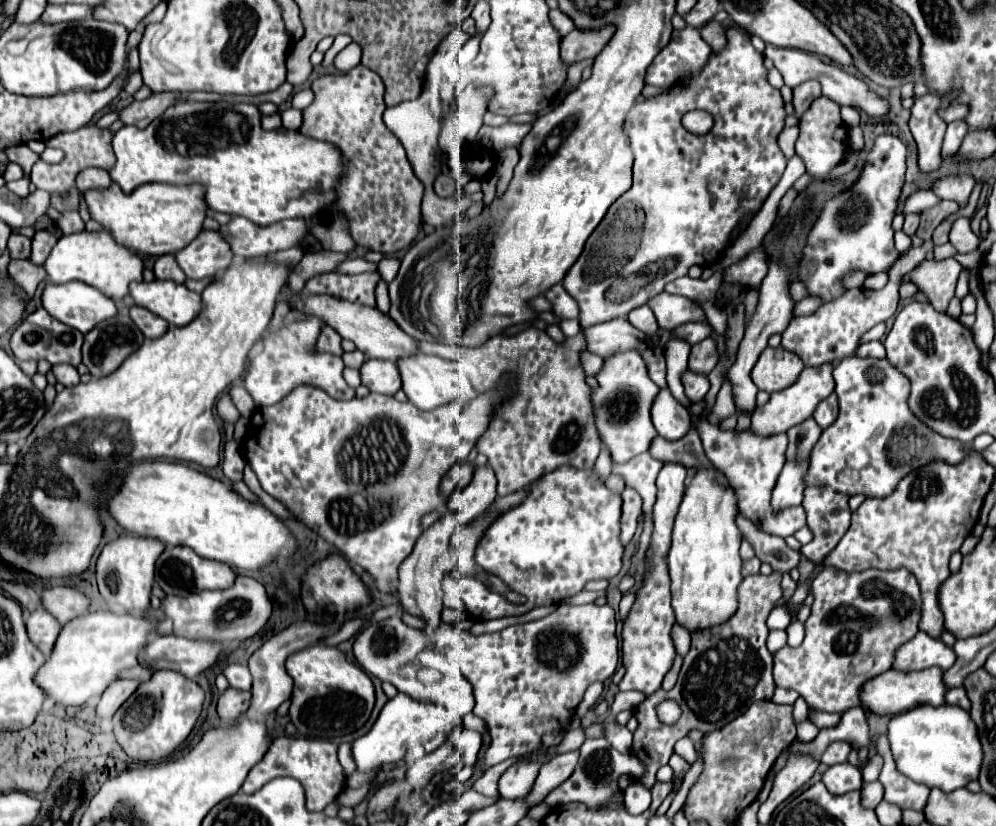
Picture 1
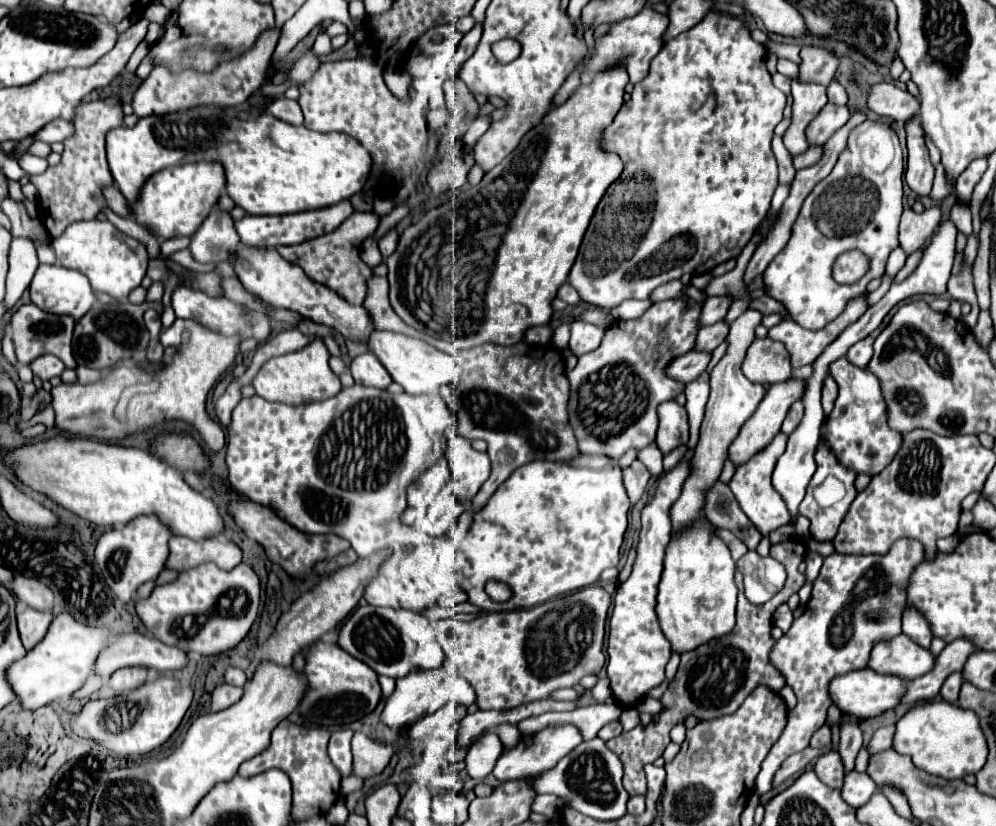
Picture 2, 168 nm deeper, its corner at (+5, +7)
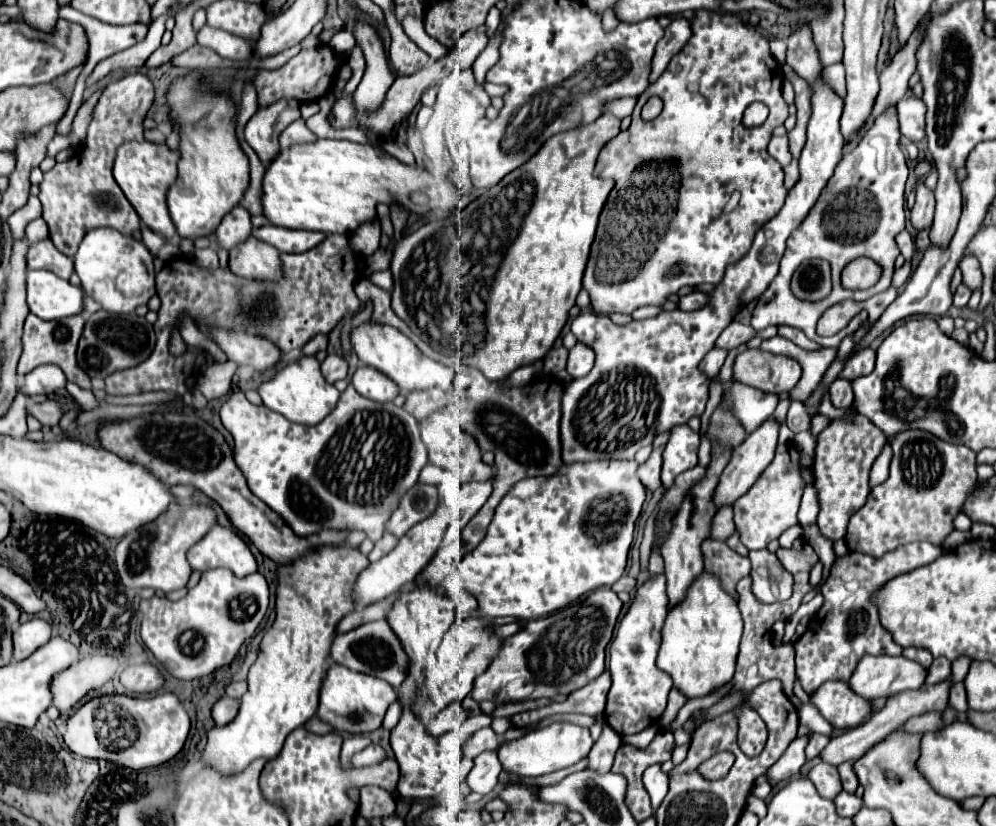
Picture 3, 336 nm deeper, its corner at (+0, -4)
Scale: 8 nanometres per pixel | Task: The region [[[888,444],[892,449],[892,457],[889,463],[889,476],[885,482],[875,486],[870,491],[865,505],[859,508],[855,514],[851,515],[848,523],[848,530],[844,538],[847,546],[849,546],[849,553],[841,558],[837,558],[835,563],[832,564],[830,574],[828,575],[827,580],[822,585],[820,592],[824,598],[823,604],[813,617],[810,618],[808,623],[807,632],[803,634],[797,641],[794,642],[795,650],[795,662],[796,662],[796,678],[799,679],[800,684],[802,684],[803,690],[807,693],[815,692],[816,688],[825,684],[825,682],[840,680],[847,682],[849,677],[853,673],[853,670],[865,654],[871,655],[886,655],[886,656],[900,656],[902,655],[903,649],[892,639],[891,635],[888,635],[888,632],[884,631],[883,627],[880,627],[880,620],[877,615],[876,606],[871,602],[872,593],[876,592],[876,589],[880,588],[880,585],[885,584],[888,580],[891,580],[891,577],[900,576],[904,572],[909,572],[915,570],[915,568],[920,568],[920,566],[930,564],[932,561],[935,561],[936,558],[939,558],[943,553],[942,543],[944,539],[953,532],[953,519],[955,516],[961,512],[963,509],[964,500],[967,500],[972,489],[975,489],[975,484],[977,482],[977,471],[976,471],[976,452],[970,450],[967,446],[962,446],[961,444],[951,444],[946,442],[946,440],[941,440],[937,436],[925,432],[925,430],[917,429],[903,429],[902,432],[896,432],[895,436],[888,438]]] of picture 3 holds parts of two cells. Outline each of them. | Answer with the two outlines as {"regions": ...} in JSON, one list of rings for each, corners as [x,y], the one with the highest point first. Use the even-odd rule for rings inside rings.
{"regions":[[[[917,429],[896,432],[888,438],[888,444],[892,457],[887,480],[872,488],[865,505],[849,519],[844,540],[850,552],[881,558],[911,542],[925,541],[942,546],[944,539],[953,532],[953,519],[975,489],[976,452]]],[[[925,541],[898,546],[881,558],[873,558],[859,552],[850,552],[837,558],[820,592],[823,604],[808,623],[807,632],[794,642],[796,678],[807,693],[815,692],[825,682],[847,682],[853,670],[865,654],[900,656],[903,649],[880,627],[876,606],[871,602],[872,593],[891,577],[930,564],[943,553],[942,546]]]]}

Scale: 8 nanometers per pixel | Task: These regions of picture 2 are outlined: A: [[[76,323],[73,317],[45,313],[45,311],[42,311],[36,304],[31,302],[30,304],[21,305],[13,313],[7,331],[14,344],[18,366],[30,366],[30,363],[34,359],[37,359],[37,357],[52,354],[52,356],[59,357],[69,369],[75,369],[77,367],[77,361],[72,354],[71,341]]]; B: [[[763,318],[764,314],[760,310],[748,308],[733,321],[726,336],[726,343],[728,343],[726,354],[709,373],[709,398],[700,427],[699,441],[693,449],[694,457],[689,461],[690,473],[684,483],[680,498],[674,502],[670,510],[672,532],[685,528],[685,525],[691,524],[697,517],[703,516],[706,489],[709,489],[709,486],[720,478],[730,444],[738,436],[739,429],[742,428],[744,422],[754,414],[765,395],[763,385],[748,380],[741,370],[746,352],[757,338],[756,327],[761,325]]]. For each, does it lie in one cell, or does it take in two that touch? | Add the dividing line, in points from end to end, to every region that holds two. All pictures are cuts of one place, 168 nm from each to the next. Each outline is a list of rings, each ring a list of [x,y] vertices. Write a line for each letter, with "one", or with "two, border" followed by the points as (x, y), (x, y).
A: one
B: one

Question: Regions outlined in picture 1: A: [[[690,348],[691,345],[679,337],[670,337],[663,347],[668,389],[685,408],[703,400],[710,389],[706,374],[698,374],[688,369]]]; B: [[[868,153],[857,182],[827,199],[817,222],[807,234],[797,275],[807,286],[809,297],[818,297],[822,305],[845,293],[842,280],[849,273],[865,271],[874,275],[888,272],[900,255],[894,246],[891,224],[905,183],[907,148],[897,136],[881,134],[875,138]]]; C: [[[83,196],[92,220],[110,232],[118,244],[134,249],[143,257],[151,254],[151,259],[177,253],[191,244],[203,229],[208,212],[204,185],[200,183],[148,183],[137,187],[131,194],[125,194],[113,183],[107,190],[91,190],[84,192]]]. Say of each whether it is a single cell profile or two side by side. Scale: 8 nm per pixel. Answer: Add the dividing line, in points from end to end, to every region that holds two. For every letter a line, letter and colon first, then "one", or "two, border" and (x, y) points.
A: two, border (687, 369), (680, 375), (680, 382), (684, 393), (691, 403)
B: one
C: one

